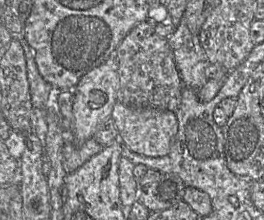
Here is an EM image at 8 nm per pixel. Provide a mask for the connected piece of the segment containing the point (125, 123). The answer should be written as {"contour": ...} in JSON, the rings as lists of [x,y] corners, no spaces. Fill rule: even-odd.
{"contour":[[[117,101],[111,118],[119,132],[120,142],[124,143],[131,151],[148,157],[167,155],[178,131],[176,114],[169,110],[129,108]]]}

